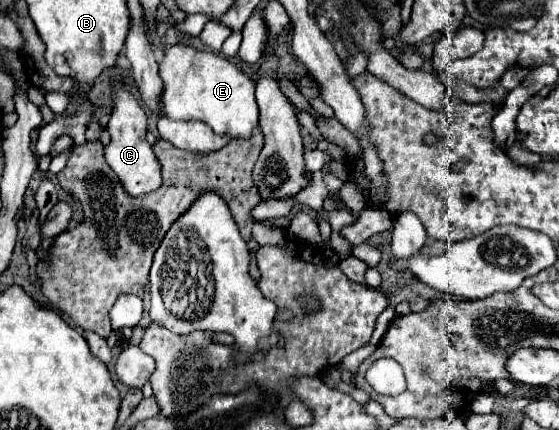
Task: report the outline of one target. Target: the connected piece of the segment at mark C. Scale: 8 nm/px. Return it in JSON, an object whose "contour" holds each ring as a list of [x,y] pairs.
{"contour":[[[115,83],[113,93],[115,93],[115,109],[113,109],[111,121],[107,125],[107,131],[111,133],[111,141],[105,147],[105,159],[107,159],[109,167],[115,171],[115,175],[119,177],[123,189],[131,197],[141,197],[141,195],[147,195],[147,193],[155,191],[157,187],[161,187],[161,165],[159,165],[151,145],[145,139],[145,133],[147,133],[145,109],[133,97],[133,93],[129,91],[127,85]]]}

